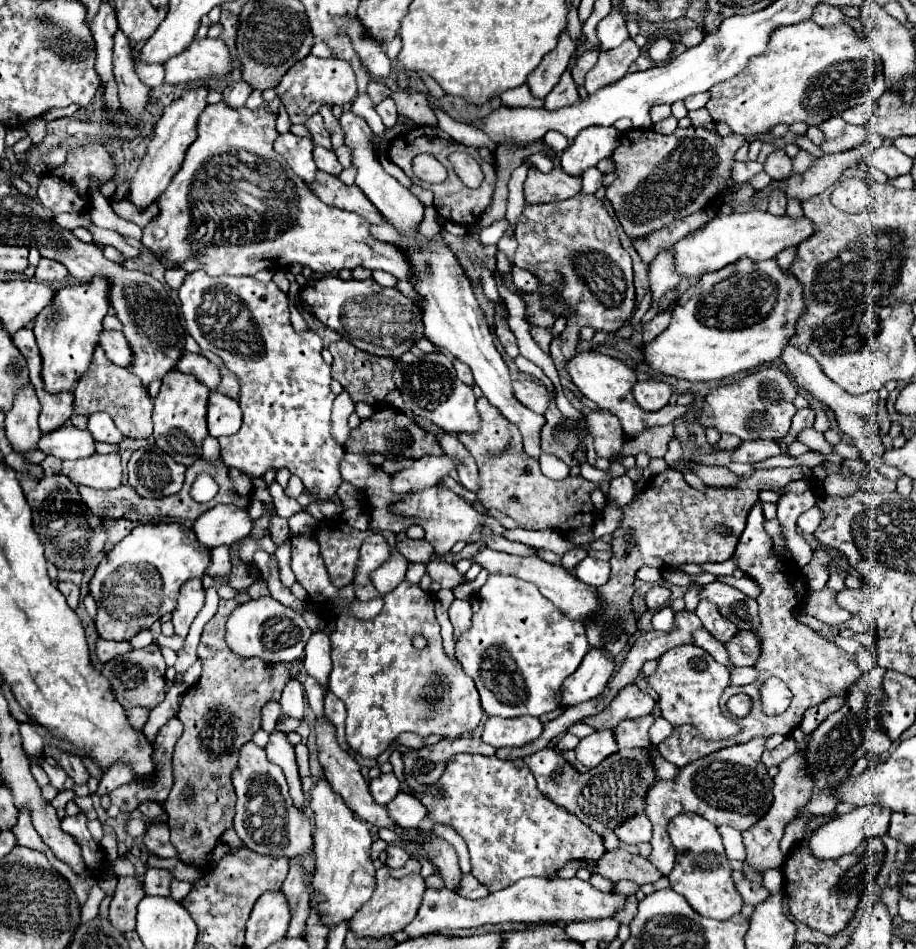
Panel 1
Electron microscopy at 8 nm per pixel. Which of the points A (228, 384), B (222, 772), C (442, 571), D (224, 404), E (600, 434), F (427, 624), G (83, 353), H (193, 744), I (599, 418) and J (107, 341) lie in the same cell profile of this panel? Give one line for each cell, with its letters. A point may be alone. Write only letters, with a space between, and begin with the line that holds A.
A
B H
C
D
E I
F
G
J

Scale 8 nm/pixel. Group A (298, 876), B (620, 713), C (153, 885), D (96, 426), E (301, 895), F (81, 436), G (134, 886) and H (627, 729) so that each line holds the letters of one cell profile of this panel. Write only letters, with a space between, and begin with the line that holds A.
A E
B
C
D
F
G
H

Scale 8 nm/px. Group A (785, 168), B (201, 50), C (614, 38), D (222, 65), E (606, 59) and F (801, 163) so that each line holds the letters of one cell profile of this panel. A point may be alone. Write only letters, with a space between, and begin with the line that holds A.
A
B D
C
E
F

